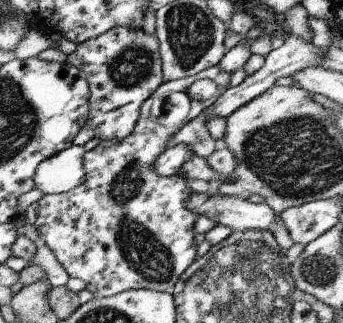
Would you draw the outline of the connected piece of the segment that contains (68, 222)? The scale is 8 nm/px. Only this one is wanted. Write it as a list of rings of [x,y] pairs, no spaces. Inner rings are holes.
[[[214,65],[189,77],[162,83],[139,108],[133,131],[122,140],[99,141],[97,146],[83,154],[85,179],[63,193],[45,194],[37,201],[38,209],[33,225],[44,244],[54,254],[70,278],[84,282],[84,289],[96,298],[109,297],[130,289],[152,289],[173,294],[178,277],[192,264],[196,245],[192,244],[192,225],[198,218],[185,207],[185,198],[192,192],[180,175],[159,177],[153,171],[154,159],[166,148],[171,136],[204,109],[228,87],[229,72]],[[194,80],[212,80],[216,91],[206,102],[188,98],[188,86]]]

